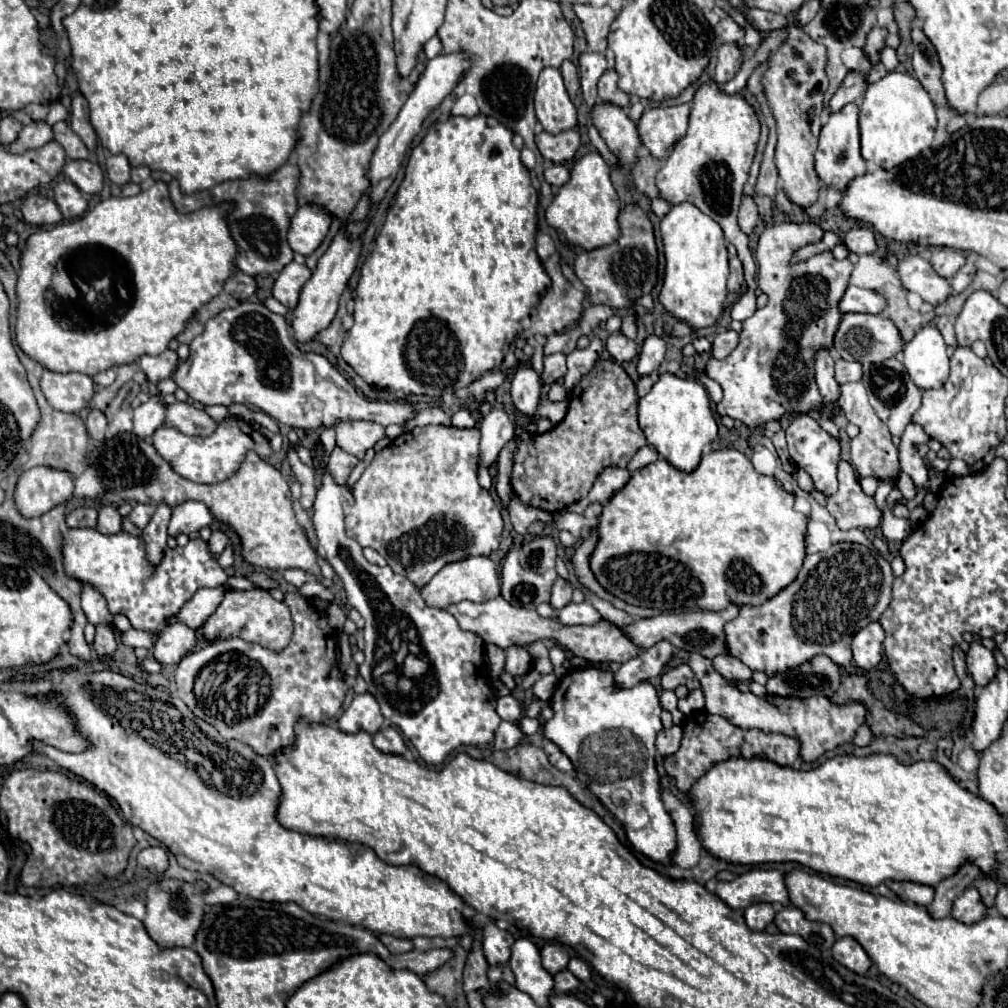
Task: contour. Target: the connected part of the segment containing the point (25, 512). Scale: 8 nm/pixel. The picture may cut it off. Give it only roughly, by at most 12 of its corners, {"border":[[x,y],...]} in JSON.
{"border":[[33,467],[15,487],[17,511],[41,517],[73,495],[67,471]]}

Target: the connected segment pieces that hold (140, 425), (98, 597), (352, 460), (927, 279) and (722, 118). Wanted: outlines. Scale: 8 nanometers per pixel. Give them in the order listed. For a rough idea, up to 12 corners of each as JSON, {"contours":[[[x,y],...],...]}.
{"contours":[[[159,395],[135,409],[133,433],[149,437],[165,421]],[[83,585],[81,607],[89,623],[113,627],[105,597]],[[335,447],[327,469],[337,485],[343,485],[357,457]],[[919,255],[897,261],[897,277],[907,291],[927,303],[949,297],[941,279]],[[697,89],[687,135],[657,173],[669,205],[693,203],[743,261],[755,307],[757,266],[737,227],[759,121],[741,95]]]}

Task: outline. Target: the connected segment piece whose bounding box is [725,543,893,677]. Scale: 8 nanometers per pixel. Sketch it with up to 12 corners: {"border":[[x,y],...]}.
{"border":[[859,543],[725,625],[727,653],[769,677],[827,655],[889,607],[889,561]]}

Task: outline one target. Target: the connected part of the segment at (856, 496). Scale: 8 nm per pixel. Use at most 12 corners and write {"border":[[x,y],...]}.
{"border":[[839,461],[827,511],[839,529],[875,529],[881,511],[853,467]]}

